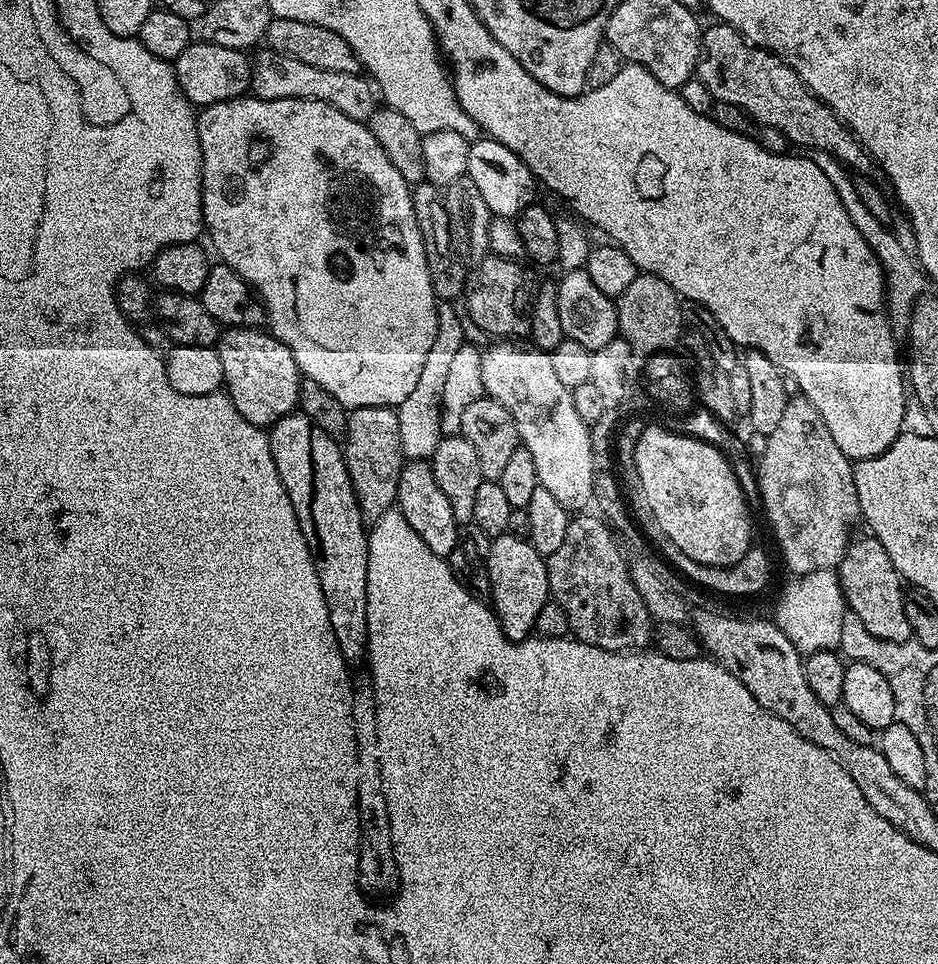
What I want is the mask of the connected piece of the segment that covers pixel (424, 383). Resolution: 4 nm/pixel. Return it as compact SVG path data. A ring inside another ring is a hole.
M448 302L441 303L437 307L438 334L434 334L434 343L430 345L430 354L426 354L426 363L422 366L422 374L418 378L418 383L414 385L412 393L406 397L406 402L402 402L396 408L398 438L402 438L405 461L428 460L434 454L434 450L438 450L438 442L442 438L440 434L440 407L442 406L442 385L446 383L446 369L450 367L450 362L454 359L454 353L466 342L466 336L464 336L465 321L462 316L462 321L460 321L459 314L452 307L453 305Z

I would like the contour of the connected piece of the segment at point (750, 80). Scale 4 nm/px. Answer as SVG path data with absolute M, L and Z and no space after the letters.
M712 22L712 25L703 29L700 38L700 60L696 63L695 79L710 90L713 101L721 100L730 102L730 106L738 106L751 120L757 120L759 124L774 126L782 130L789 145L801 144L804 150L817 148L826 154L830 154L839 160L845 168L853 173L871 173L874 161L868 151L862 146L860 139L849 130L846 124L836 117L834 110L826 106L821 100L805 86L799 74L789 66L788 61L766 48L760 48L757 44L749 44L738 30L723 22Z

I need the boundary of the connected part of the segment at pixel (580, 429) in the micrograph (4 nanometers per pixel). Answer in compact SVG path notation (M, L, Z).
M492 342L489 348L483 349L482 382L484 390L492 399L502 402L506 410L510 410L510 418L514 418L514 426L518 426L518 434L523 448L534 456L537 466L539 487L550 490L558 502L569 510L580 508L592 499L594 486L594 454L592 453L592 434L589 425L578 418L574 410L572 389L562 386L553 370L547 352L540 351L535 346L523 348L520 342Z

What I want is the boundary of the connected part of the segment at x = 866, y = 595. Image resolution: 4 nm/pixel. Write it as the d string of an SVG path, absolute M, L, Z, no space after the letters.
M864 534L861 540L853 539L838 565L838 575L847 607L858 614L858 618L862 618L862 626L866 626L866 630L870 630L874 638L890 642L912 639L910 622L906 622L904 609L906 588L900 575L894 570L894 562L890 562L890 554L886 554L882 542L878 542L871 534Z

